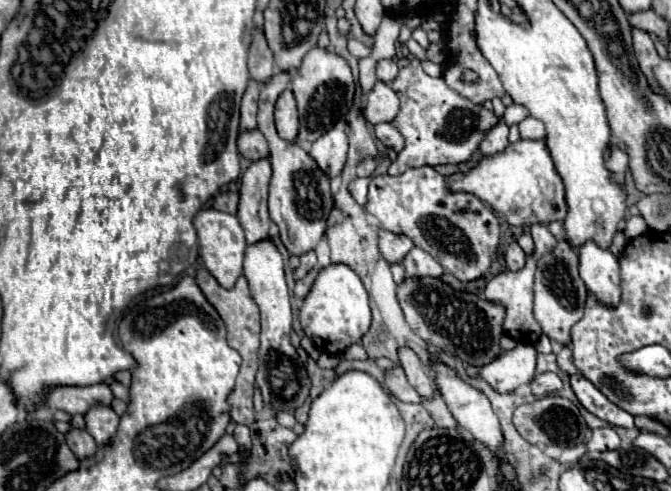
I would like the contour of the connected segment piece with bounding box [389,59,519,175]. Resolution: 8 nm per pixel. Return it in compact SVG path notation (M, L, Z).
M411 59L411 63L399 71L397 79L391 83L391 89L399 95L401 101L401 109L393 125L405 137L405 149L399 153L397 161L391 163L389 175L401 175L405 169L419 167L423 163L429 165L467 163L479 149L485 133L493 129L493 125L497 123L513 125L519 121L519 117L515 115L515 105L509 105L503 119L499 119L491 109L485 109L483 105L473 105L467 97L461 97L455 89L449 89L443 77L429 77L423 71L419 59Z

